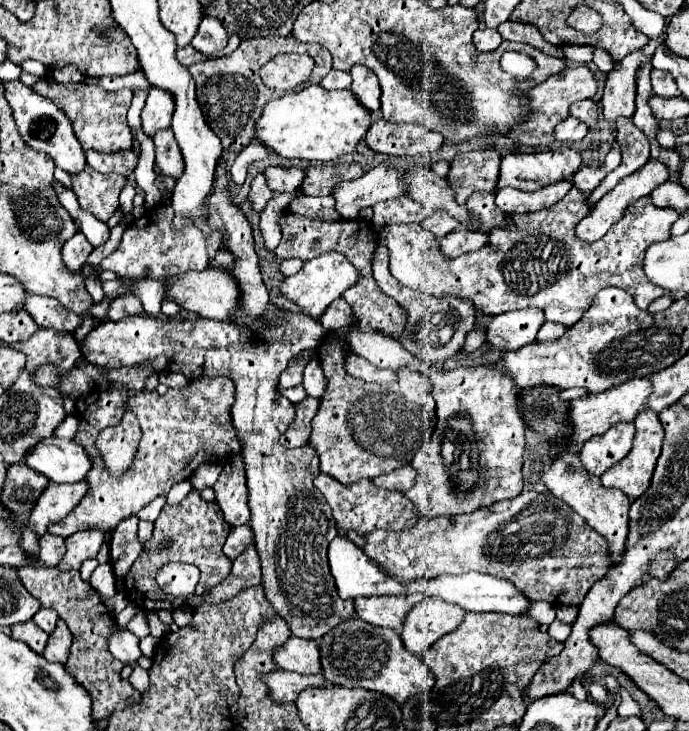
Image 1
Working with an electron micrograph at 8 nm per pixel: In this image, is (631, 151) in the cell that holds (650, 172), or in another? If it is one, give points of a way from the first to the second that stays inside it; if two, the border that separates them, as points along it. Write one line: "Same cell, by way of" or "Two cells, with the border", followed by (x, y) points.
Two cells, with the border (591, 204), (596, 204), (604, 194), (615, 188), (616, 184), (619, 184), (630, 174), (636, 173), (636, 170), (642, 168), (651, 158)

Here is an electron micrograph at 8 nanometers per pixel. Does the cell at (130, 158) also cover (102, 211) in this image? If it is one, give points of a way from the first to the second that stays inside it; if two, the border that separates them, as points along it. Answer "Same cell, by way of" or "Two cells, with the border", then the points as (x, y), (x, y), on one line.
Two cells, with the border (87, 165), (90, 165), (94, 170), (97, 170), (101, 173), (116, 173), (126, 175), (127, 177)

